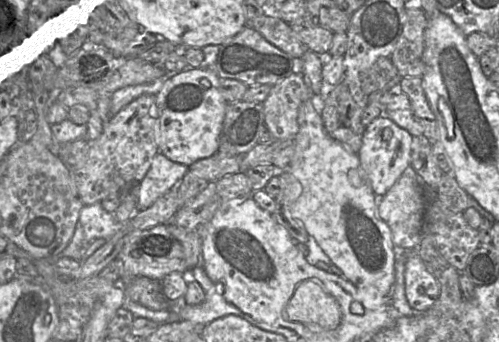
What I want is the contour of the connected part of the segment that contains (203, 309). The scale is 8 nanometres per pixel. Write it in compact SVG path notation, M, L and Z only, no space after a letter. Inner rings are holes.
M202 265L193 267L192 273L193 279L203 288L205 299L200 304L186 304L179 308L178 315L181 320L206 326L217 318L232 314L243 317L255 325L255 320L251 316L241 312L225 299L222 285L214 283L208 277Z

